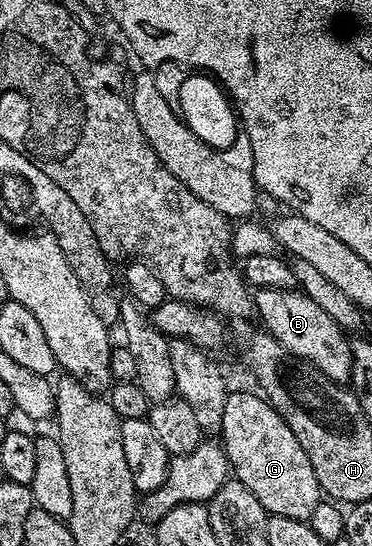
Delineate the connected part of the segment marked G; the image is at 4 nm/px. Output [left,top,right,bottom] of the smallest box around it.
[221,390,321,520]

